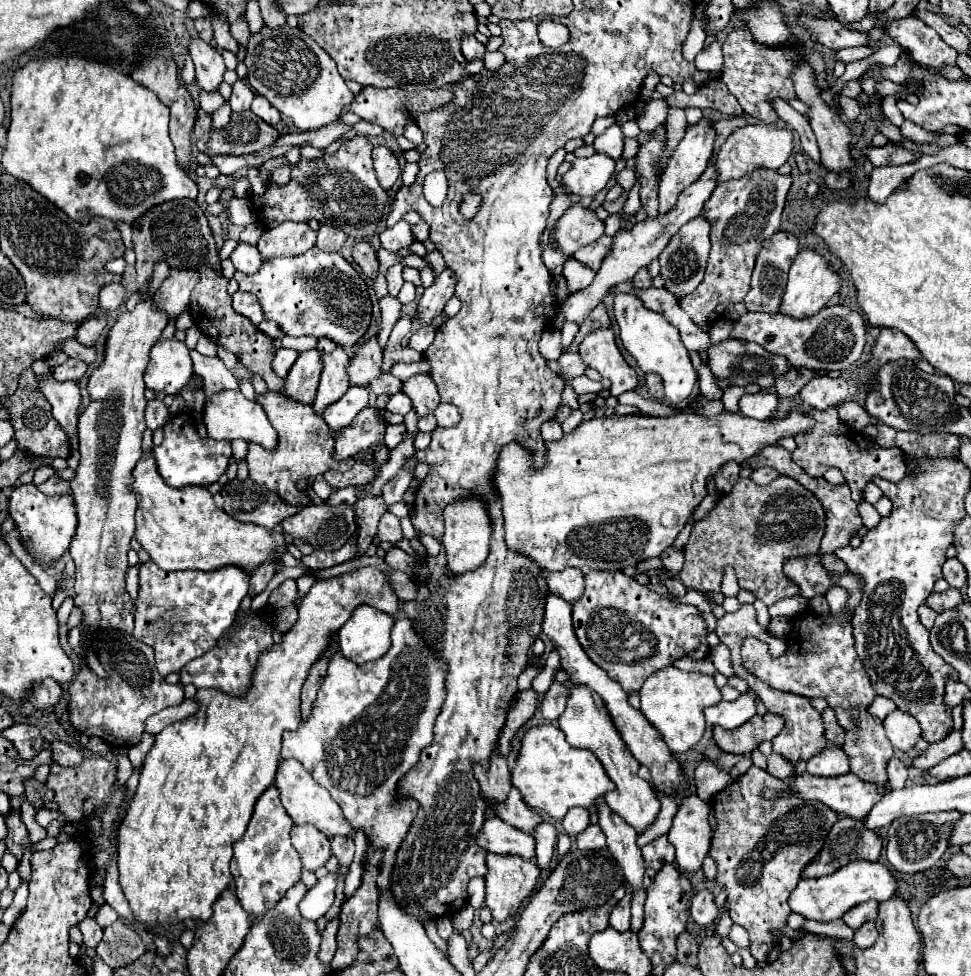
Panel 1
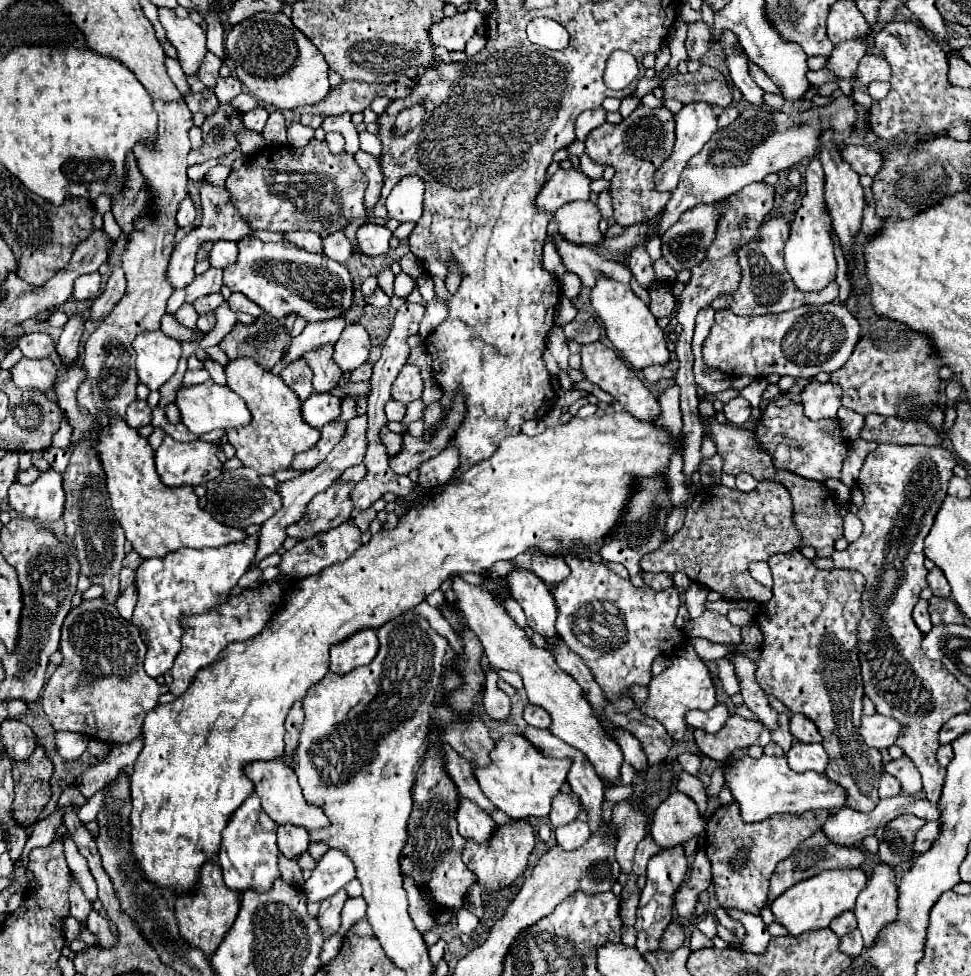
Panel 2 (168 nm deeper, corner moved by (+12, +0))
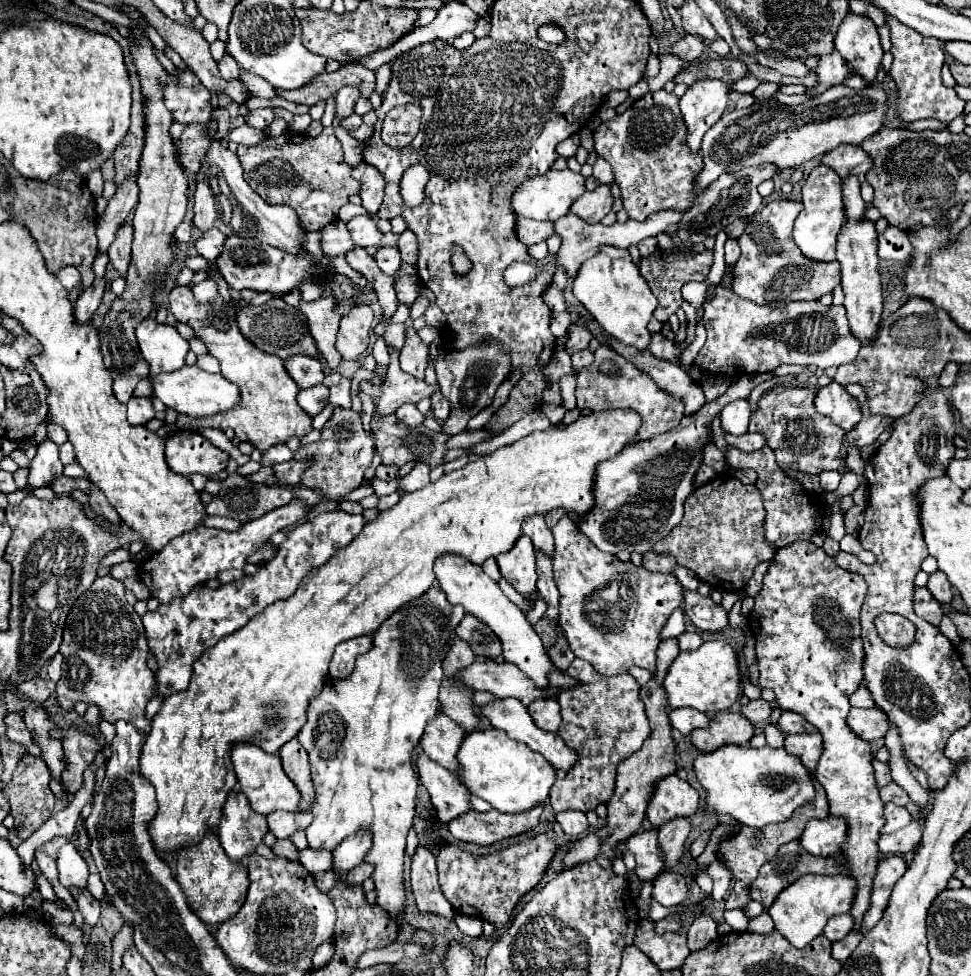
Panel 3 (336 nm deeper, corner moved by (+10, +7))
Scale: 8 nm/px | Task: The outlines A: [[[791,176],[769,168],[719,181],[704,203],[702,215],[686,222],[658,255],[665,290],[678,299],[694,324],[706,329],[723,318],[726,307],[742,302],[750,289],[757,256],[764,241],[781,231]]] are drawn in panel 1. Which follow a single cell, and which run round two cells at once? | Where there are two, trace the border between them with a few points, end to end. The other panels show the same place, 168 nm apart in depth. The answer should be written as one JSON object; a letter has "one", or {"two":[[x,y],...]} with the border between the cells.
{"A":{"two":[[700,215],[707,221],[710,241],[704,274],[690,293],[678,299]]}}

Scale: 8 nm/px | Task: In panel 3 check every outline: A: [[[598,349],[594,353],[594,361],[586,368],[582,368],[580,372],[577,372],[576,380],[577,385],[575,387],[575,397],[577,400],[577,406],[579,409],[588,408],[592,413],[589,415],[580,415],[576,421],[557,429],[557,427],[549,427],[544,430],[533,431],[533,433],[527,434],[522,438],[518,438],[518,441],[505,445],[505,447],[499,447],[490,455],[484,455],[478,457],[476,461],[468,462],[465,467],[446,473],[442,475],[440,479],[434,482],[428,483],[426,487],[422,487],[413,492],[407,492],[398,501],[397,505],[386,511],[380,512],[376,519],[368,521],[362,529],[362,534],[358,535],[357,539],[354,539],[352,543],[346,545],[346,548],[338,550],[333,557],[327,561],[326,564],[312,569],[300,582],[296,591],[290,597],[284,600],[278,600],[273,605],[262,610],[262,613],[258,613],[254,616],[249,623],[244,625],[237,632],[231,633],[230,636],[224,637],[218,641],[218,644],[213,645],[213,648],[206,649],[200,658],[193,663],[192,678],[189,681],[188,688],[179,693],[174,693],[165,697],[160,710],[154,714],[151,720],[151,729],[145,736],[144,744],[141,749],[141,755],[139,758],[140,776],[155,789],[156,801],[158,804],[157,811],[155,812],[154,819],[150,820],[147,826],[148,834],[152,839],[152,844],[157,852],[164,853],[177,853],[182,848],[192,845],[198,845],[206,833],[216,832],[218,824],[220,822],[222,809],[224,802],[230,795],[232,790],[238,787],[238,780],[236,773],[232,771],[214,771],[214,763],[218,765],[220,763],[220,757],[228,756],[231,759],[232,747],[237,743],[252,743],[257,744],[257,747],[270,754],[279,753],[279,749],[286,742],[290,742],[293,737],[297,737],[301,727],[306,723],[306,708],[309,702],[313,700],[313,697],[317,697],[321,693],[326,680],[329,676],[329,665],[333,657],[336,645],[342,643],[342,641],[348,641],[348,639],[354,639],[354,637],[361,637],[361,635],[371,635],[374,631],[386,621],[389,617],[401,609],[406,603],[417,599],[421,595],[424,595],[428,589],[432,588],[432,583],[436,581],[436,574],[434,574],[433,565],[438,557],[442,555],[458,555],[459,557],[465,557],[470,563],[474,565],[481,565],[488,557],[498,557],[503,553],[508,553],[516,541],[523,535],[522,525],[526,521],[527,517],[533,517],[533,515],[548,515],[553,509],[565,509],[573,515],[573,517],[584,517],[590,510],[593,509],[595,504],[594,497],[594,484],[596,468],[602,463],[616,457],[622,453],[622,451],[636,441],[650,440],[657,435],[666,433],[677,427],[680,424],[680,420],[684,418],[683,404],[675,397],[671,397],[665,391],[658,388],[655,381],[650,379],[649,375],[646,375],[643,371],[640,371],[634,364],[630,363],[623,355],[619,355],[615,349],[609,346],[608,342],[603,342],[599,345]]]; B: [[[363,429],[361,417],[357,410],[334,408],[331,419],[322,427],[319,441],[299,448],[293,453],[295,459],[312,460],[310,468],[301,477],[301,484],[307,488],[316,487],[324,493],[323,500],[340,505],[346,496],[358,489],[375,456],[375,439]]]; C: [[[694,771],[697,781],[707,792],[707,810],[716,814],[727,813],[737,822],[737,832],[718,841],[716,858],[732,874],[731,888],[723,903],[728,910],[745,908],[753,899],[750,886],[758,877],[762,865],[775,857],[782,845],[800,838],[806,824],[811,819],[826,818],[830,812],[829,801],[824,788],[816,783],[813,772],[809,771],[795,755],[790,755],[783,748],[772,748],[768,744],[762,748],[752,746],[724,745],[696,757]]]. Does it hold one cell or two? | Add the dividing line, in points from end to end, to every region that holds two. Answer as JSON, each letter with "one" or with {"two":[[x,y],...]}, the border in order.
{"A":{"two":[[592,412],[605,408],[633,409],[642,417],[634,437],[636,440]]},"B":"one","C":{"two":[[816,783],[813,799],[783,821],[759,828],[737,824]]}}

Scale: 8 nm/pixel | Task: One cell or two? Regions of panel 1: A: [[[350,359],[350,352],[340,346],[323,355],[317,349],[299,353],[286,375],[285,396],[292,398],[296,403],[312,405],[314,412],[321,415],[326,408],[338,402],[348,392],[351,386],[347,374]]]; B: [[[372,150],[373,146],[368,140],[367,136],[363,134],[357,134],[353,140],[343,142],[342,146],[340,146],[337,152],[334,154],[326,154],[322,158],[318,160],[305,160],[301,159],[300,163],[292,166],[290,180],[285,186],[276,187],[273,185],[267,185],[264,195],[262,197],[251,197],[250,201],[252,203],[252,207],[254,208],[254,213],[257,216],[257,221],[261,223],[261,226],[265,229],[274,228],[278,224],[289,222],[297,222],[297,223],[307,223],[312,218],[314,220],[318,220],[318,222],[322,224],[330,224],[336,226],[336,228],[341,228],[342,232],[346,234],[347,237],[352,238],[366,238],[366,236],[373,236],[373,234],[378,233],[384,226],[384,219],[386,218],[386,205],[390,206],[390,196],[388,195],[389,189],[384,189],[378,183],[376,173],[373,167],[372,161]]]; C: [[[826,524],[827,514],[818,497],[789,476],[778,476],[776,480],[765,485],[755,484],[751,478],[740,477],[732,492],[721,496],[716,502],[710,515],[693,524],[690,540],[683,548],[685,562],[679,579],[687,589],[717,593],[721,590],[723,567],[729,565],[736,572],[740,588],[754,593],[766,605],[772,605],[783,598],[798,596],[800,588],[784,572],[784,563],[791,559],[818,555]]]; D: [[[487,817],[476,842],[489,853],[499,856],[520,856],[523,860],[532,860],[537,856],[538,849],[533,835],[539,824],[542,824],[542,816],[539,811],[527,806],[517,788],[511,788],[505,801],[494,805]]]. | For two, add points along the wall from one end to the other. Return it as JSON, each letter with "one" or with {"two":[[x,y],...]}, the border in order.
{"A":{"two":[[321,355],[322,369],[312,404]]},"B":"one","C":"one","D":{"two":[[491,811],[510,825],[532,835]]}}

